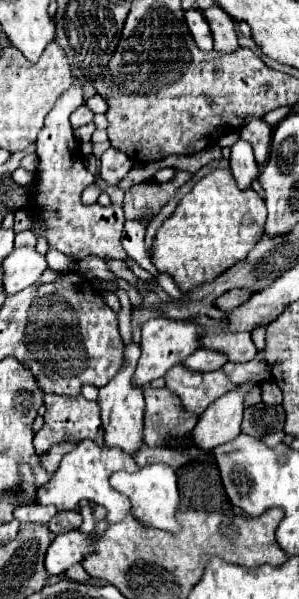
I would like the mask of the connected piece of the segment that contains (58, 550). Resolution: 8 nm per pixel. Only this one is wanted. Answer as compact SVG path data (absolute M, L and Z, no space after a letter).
M71 530L57 534L45 554L45 570L49 574L63 574L69 566L81 562L89 552L89 538L83 532Z

